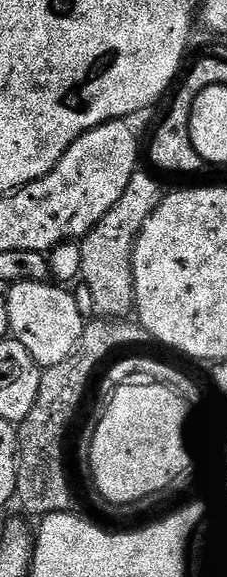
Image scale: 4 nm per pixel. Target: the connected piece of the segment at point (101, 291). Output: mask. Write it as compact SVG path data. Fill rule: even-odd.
M144 171L131 177L126 192L119 197L114 208L104 215L88 235L80 242L78 251L82 258L79 277L91 292L93 315L96 318L114 321L132 312L134 299L133 249L138 233L141 232L147 217L158 208L163 198L160 185Z

